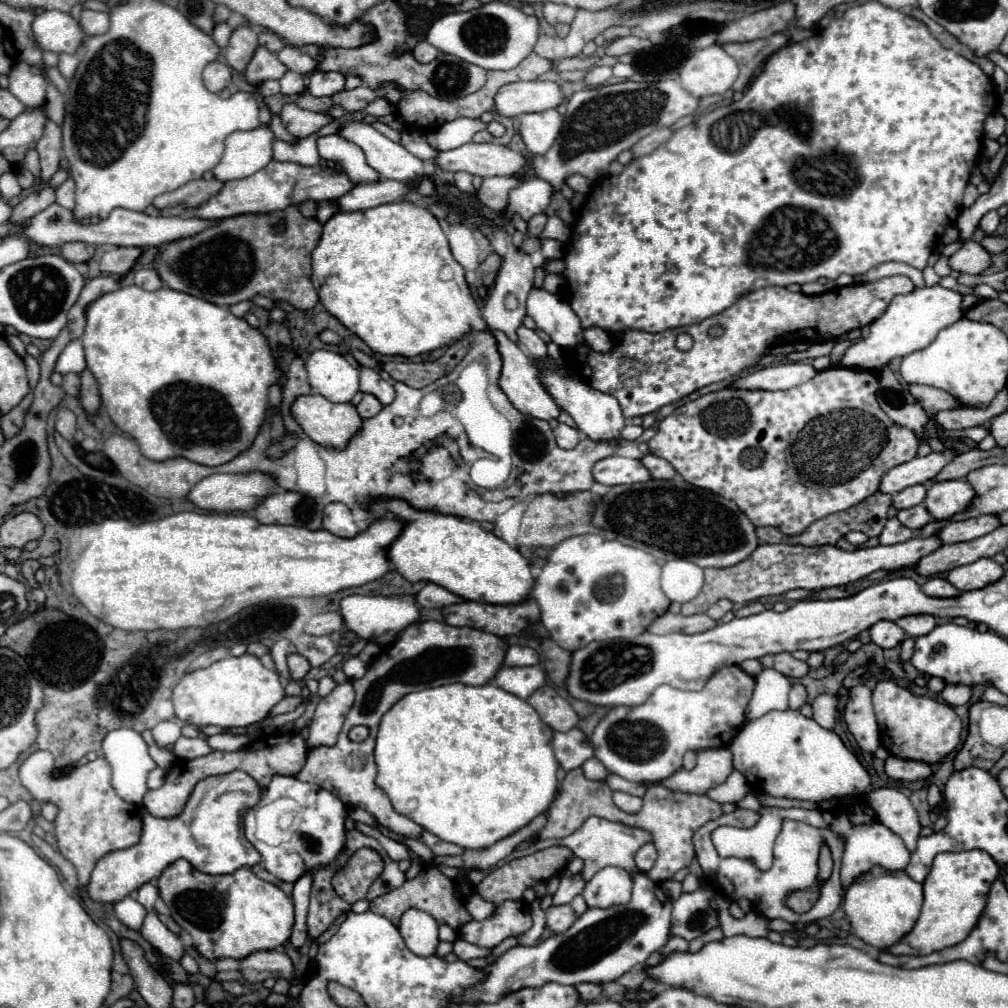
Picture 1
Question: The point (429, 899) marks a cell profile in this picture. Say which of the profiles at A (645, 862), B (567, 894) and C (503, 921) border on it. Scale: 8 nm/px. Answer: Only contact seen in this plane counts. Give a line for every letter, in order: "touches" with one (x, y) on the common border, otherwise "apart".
A: apart
B: apart
C: touches (464, 924)

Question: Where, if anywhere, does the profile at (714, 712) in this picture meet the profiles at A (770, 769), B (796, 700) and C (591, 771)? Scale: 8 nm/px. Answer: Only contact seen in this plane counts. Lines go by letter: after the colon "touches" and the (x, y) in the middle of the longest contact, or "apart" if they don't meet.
A: touches (735, 734)
B: apart
C: touches (601, 763)

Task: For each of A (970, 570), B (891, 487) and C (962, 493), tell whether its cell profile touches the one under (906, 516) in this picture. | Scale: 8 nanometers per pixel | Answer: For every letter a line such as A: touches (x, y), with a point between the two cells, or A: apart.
A: apart
B: apart
C: touches (928, 511)

